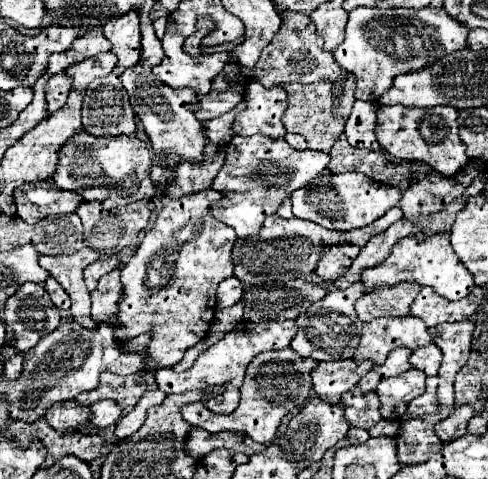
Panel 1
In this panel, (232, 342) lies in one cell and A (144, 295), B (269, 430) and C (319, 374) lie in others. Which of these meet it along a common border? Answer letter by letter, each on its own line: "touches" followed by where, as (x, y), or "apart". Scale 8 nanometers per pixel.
A: touches (163, 367)
B: touches (256, 355)
C: apart

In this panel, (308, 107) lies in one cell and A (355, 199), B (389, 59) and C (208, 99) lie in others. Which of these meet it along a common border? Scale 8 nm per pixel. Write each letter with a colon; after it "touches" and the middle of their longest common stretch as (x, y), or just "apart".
A: apart
B: touches (355, 83)
C: apart

